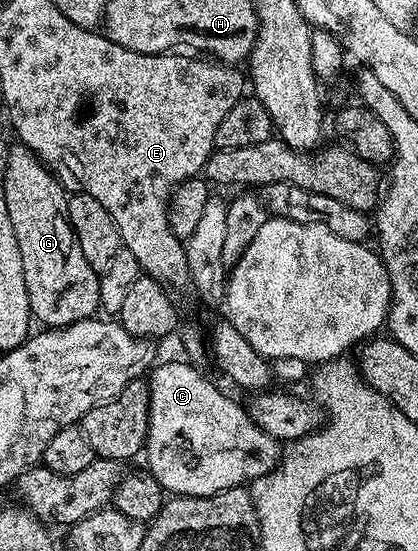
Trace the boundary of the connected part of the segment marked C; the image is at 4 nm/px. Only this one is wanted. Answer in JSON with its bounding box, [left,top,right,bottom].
[145,360,281,498]

